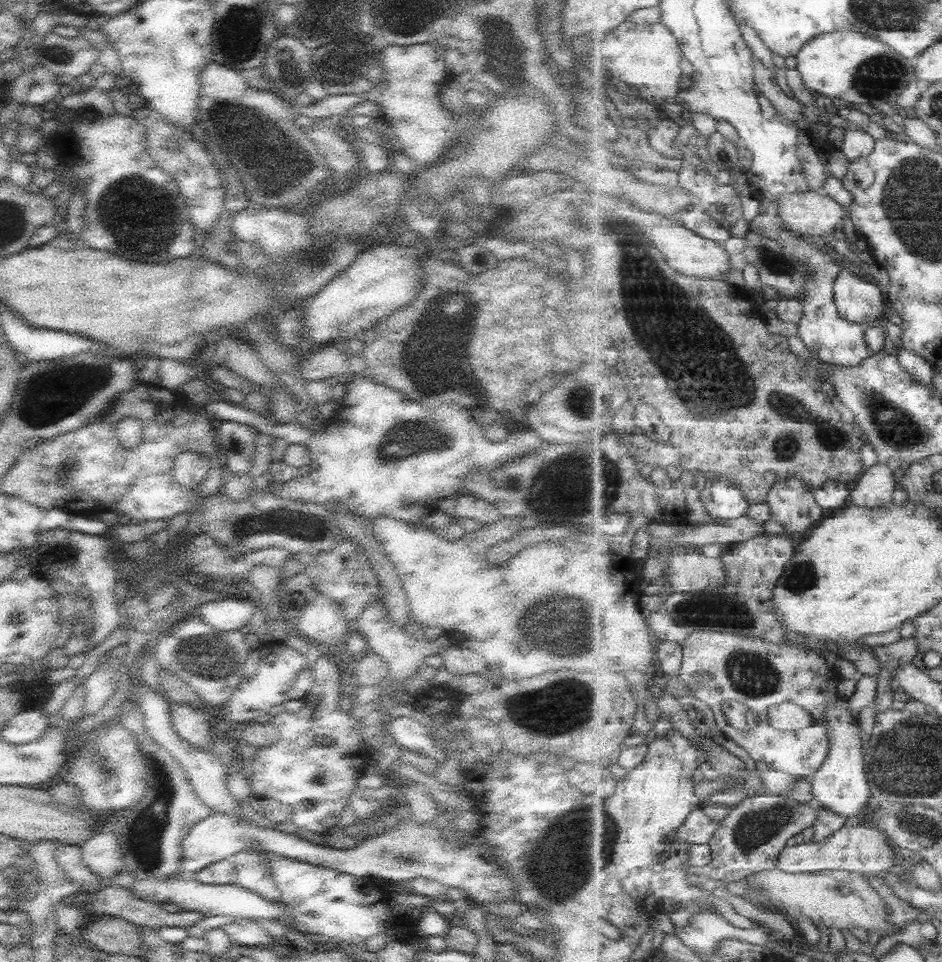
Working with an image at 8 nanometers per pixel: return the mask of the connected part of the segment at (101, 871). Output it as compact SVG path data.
M97 832L80 845L82 861L101 880L115 880L125 869L125 861L113 832Z

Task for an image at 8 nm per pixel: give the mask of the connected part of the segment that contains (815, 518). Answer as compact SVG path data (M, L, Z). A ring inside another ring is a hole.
M796 477L777 481L769 491L766 503L770 506L771 519L782 524L783 534L790 536L797 544L824 520L823 507L817 504L813 491Z

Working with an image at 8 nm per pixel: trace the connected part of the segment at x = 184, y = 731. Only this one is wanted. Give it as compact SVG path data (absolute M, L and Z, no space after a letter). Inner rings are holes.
M169 703L171 722L178 736L199 750L212 750L207 712L189 703Z

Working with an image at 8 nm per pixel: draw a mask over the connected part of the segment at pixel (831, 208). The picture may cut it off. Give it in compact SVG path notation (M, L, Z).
M807 191L804 193L797 193L785 195L779 202L779 213L784 220L784 227L800 234L810 234L813 236L821 236L824 234L835 234L835 230L840 232L841 224L848 217L848 211L843 211L843 207L835 202L833 198L823 194L823 192Z

